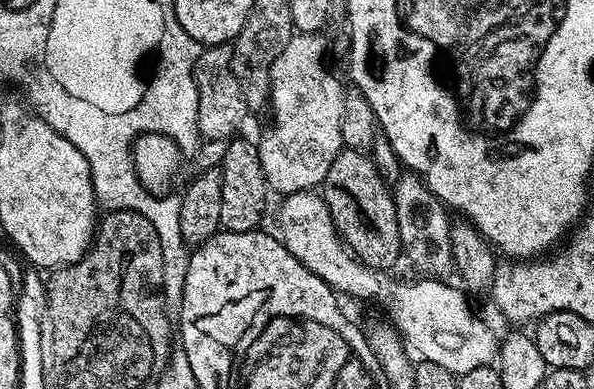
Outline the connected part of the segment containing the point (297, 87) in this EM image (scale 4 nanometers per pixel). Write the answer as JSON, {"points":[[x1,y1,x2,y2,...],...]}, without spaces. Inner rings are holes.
{"points":[[298,33,279,51,275,63,271,67,271,87,269,88,269,105,273,109,273,126,259,137,257,150,263,163,263,175,274,194,288,195,313,191,324,182,327,171,331,171,331,163,341,153,341,132,339,123,343,123,341,104,345,93,339,82,333,78,331,70,325,66,327,57,327,41,321,33]]}

